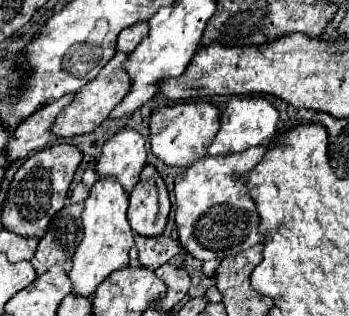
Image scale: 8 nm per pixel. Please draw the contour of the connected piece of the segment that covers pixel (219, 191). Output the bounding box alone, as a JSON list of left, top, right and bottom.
[174,146,266,262]

